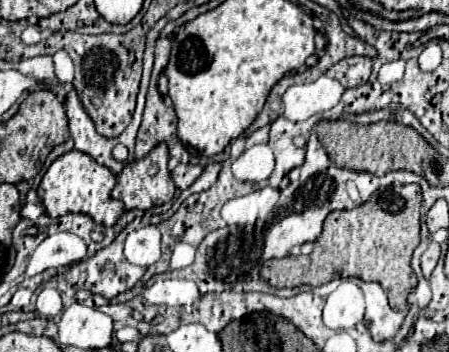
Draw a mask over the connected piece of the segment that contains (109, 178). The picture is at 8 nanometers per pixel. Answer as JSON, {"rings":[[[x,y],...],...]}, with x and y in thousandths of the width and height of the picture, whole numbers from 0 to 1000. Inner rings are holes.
{"rings":[[[163,423],[140,435],[114,463],[114,474],[91,509],[82,548],[109,616],[136,616],[149,605],[189,605],[212,634],[247,645],[274,605],[274,577],[247,560],[252,531],[256,497],[238,474],[220,469],[207,446],[194,446],[194,435],[176,435],[171,423]]]}

